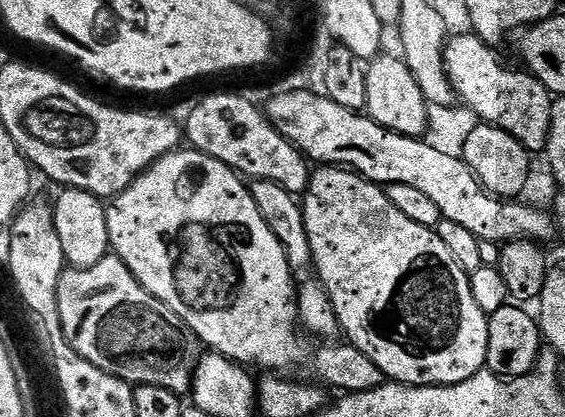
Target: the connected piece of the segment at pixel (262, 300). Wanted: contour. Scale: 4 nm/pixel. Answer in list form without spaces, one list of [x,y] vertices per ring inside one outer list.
[[[179,147],[173,153],[164,155],[159,161],[148,166],[142,176],[137,177],[123,193],[118,194],[106,205],[106,222],[108,223],[108,235],[110,236],[110,247],[113,256],[118,257],[126,264],[128,271],[132,271],[132,275],[136,275],[136,279],[153,297],[160,299],[160,303],[168,306],[185,323],[187,330],[197,340],[199,337],[206,344],[205,348],[207,350],[216,352],[220,356],[228,358],[229,361],[236,361],[243,367],[259,365],[260,368],[266,369],[262,371],[277,371],[282,375],[289,374],[289,369],[307,369],[312,376],[319,377],[319,379],[314,379],[319,382],[327,381],[332,388],[342,389],[338,391],[343,394],[372,391],[373,389],[379,389],[384,383],[380,367],[376,367],[376,363],[372,363],[372,359],[368,359],[368,355],[364,355],[364,351],[360,351],[355,345],[349,343],[341,343],[342,345],[322,343],[319,344],[322,345],[319,349],[314,349],[313,343],[315,344],[315,342],[309,336],[300,332],[296,281],[294,285],[296,277],[290,270],[288,259],[285,258],[285,249],[273,233],[272,228],[261,217],[260,208],[253,201],[253,195],[250,194],[247,182],[216,158],[209,157],[208,154],[202,153],[193,147]]]

